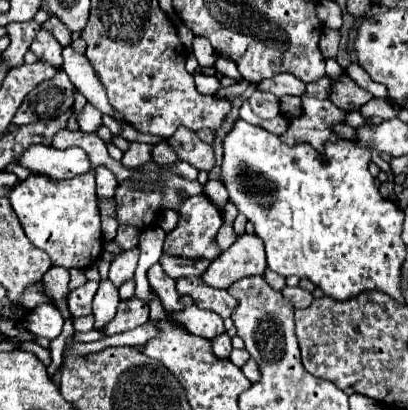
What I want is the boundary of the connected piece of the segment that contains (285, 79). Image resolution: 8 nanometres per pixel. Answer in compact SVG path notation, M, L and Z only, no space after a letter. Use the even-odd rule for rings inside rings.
M280 74L280 76L274 76L270 80L262 80L262 84L258 84L260 92L270 92L274 94L276 98L282 98L286 94L292 94L292 96L302 96L302 92L306 92L306 84L302 80L298 80L296 76L290 76L290 74Z

